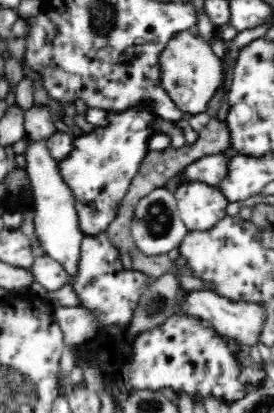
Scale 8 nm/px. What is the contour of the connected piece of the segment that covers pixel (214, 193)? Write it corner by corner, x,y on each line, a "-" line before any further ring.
200,181
182,183
174,191
177,209
188,231
207,231
226,216
228,199
218,187

